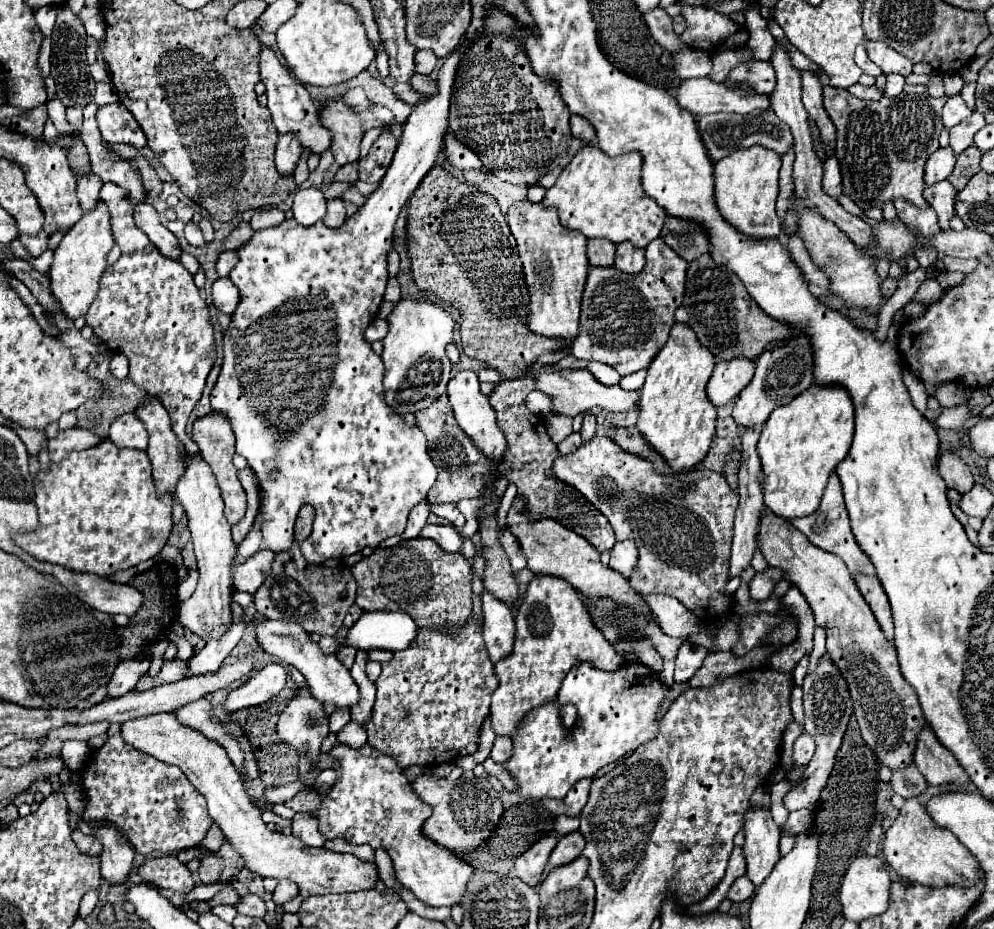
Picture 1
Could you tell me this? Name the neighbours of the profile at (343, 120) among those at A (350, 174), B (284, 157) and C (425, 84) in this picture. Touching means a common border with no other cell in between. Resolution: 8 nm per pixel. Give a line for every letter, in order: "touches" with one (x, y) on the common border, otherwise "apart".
A: touches (348, 163)
B: apart
C: apart

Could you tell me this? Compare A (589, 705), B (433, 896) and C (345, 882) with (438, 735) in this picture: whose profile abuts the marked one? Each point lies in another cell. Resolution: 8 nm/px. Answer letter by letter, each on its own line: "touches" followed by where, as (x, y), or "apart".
A: apart
B: touches (385, 753)
C: apart

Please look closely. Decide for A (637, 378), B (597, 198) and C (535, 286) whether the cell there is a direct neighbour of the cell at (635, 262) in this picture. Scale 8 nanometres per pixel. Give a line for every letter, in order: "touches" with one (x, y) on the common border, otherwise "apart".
A: apart
B: touches (631, 242)
C: apart

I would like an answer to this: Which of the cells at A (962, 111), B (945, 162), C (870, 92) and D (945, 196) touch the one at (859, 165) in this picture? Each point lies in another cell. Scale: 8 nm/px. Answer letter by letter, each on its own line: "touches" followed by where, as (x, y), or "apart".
A: touches (942, 120)
B: touches (925, 163)
C: touches (863, 99)
D: touches (924, 197)

